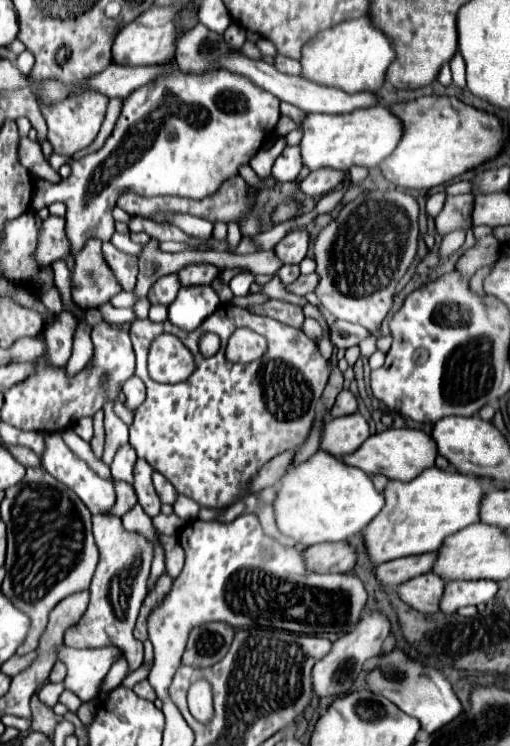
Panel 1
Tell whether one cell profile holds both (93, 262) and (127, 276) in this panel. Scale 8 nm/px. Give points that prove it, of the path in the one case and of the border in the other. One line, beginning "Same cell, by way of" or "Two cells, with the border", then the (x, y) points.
Two cells, with the border (103, 243), (103, 258), (105, 258), (107, 266), (111, 268), (111, 272), (113, 272), (113, 276), (115, 276), (115, 280), (119, 283), (122, 291)

